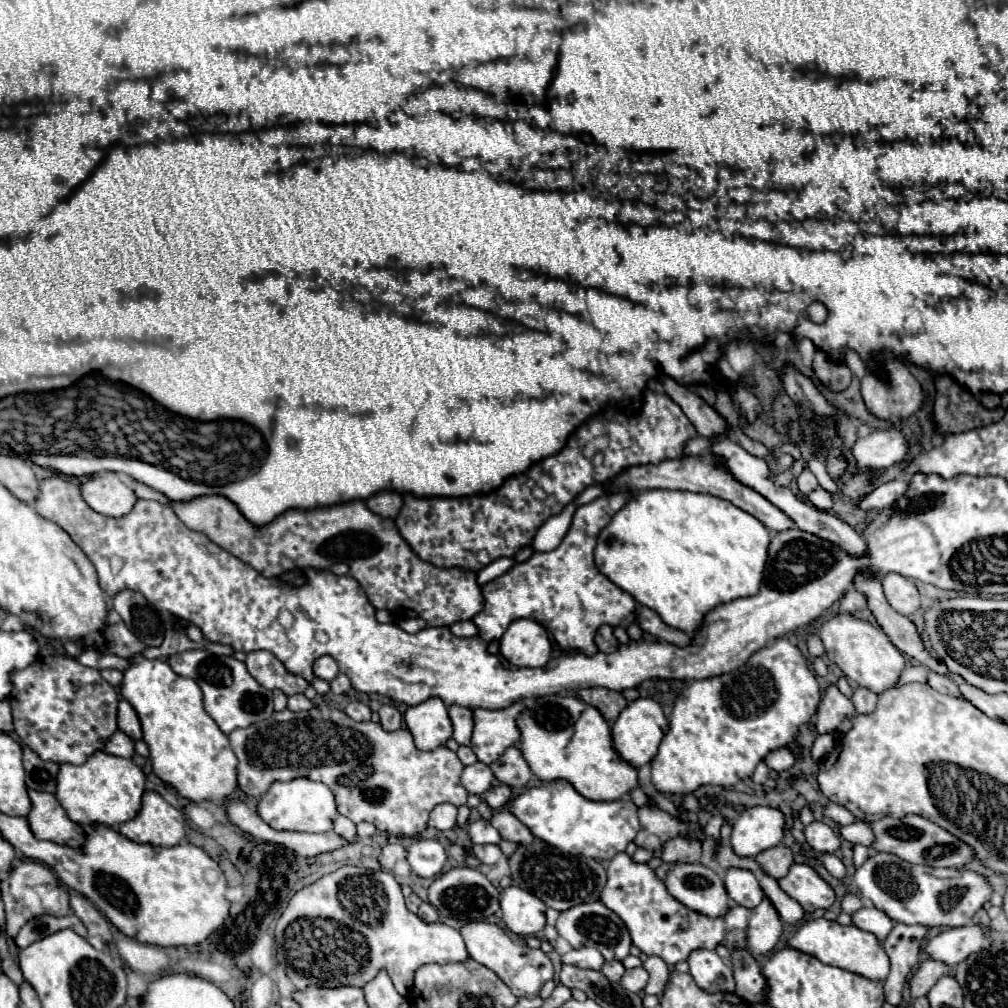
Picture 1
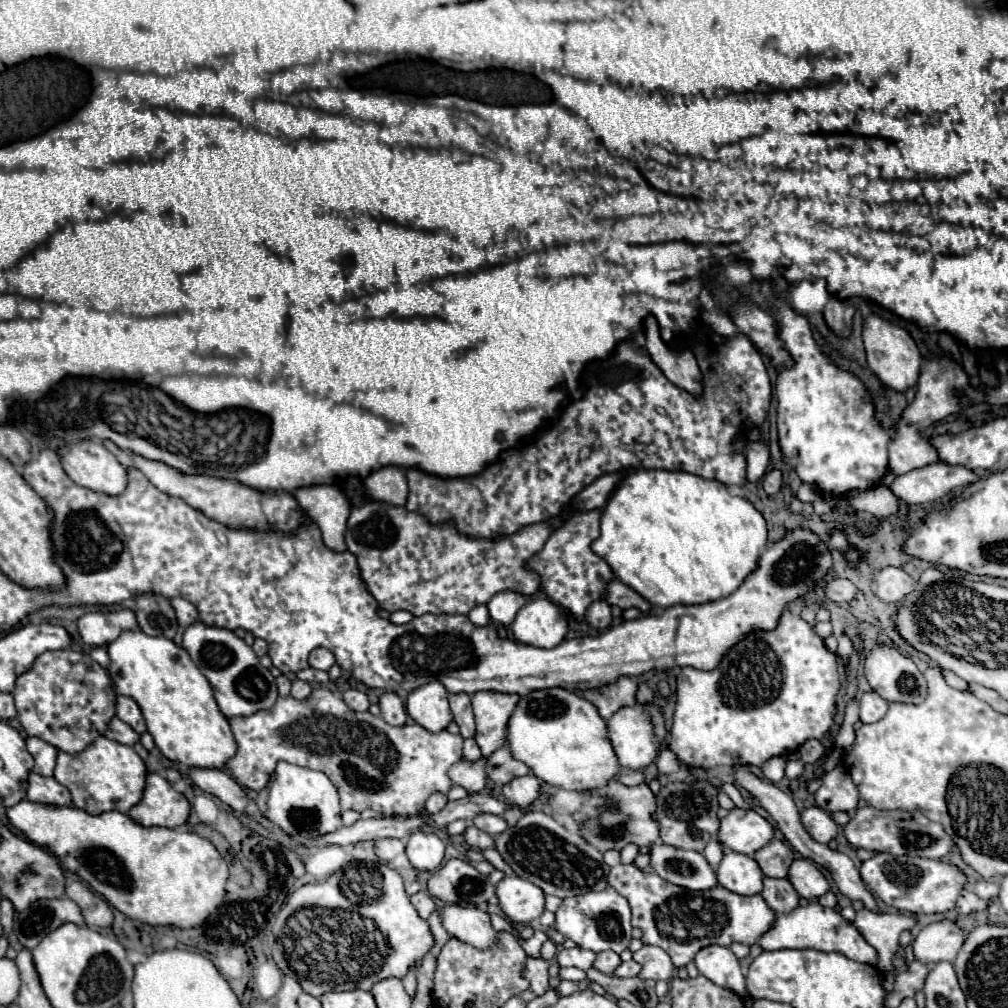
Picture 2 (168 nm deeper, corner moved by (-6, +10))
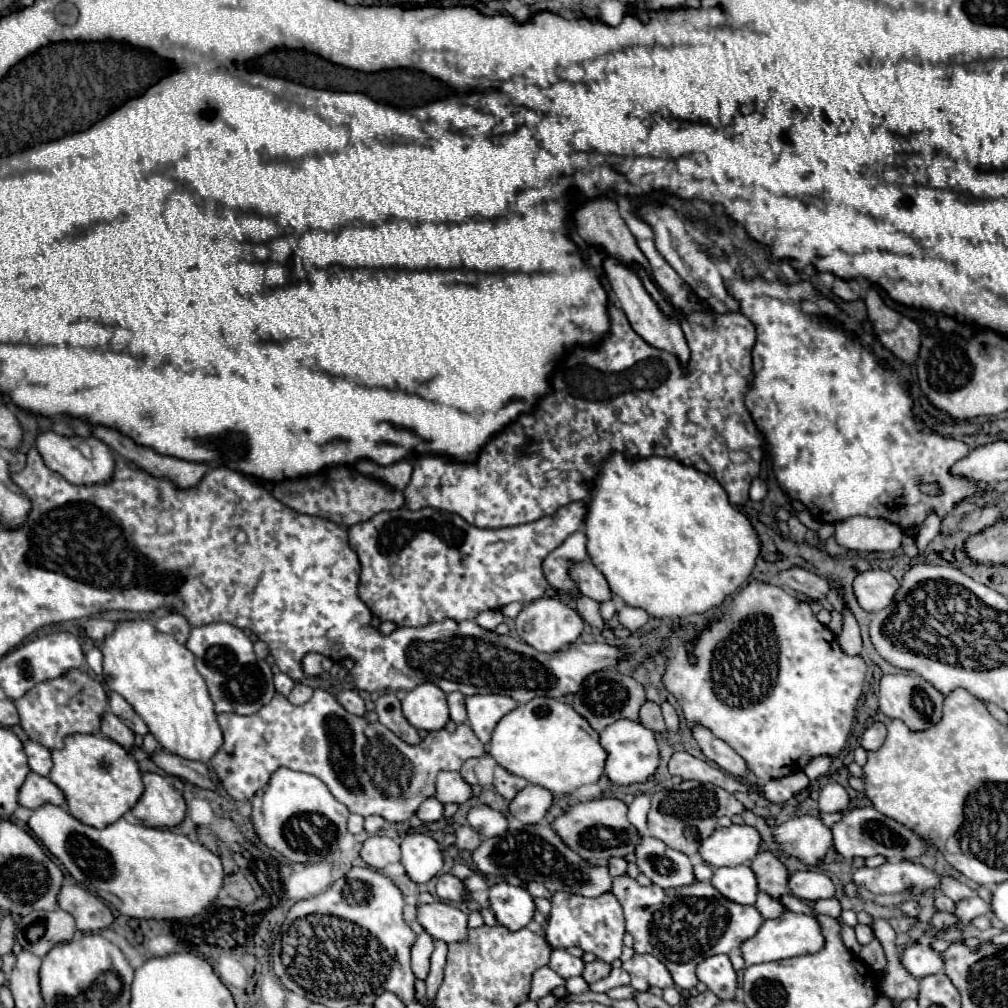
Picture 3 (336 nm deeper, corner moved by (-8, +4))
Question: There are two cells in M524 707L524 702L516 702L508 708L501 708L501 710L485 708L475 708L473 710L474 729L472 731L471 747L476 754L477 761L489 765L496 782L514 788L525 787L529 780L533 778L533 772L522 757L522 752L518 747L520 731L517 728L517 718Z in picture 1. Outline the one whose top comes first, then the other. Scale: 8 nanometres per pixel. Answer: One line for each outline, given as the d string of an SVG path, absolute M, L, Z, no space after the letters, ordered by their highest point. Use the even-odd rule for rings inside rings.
M516 702L501 710L473 710L471 747L477 761L490 765L508 748L519 745L520 731L517 728L517 718L524 707L524 702Z
M511 746L489 765L496 782L523 788L533 778L533 772L522 757L519 747Z

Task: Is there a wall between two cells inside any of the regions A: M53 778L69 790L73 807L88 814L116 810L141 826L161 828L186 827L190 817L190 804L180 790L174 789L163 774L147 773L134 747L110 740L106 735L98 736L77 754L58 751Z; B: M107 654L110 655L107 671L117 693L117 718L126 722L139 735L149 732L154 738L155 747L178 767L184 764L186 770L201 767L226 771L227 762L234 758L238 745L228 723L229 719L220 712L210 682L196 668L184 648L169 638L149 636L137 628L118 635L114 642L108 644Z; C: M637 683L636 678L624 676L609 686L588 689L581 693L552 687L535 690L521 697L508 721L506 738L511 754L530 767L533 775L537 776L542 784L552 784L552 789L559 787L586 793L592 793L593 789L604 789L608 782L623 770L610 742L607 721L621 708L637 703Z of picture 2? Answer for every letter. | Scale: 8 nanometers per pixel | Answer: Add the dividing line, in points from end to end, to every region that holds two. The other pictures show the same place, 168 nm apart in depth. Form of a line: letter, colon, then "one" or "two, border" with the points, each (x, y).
A: two, border (147, 773), (141, 798), (127, 813)
B: two, border (117, 695), (128, 695), (137, 704), (147, 731)
C: two, border (581, 692), (594, 706), (606, 721)

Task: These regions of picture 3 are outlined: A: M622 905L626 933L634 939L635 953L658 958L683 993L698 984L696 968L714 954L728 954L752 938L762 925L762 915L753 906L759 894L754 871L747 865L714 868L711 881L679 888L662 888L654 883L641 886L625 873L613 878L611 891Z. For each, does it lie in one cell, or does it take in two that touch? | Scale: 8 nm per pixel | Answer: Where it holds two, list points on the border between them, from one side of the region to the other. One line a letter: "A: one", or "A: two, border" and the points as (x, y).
A: two, border (711, 881), (731, 901), (752, 905)

